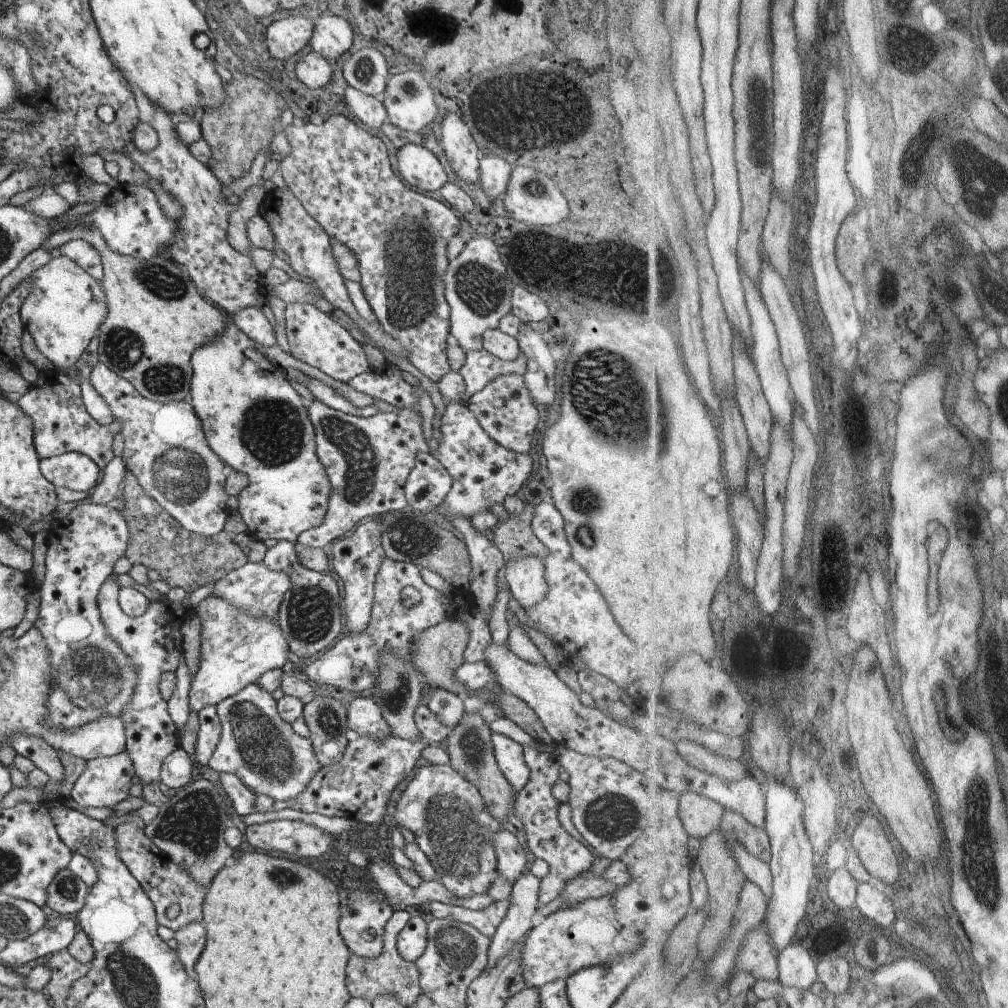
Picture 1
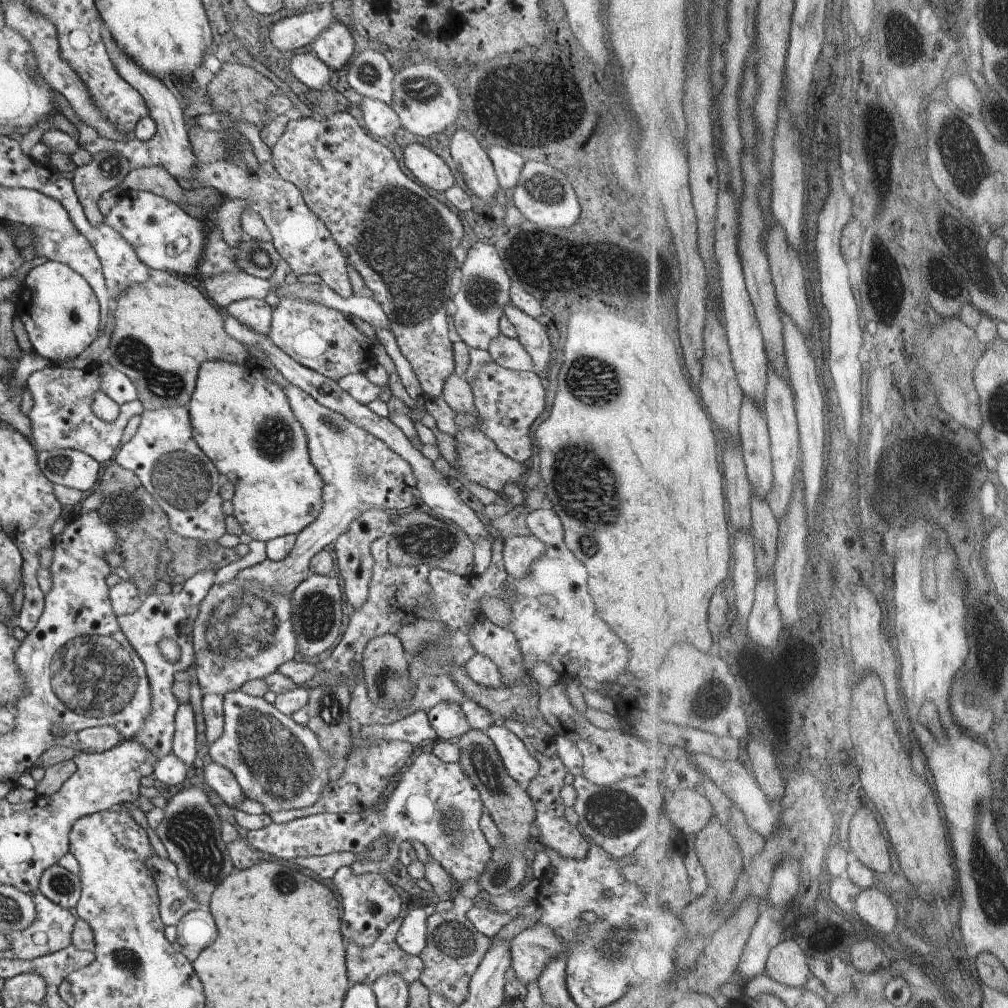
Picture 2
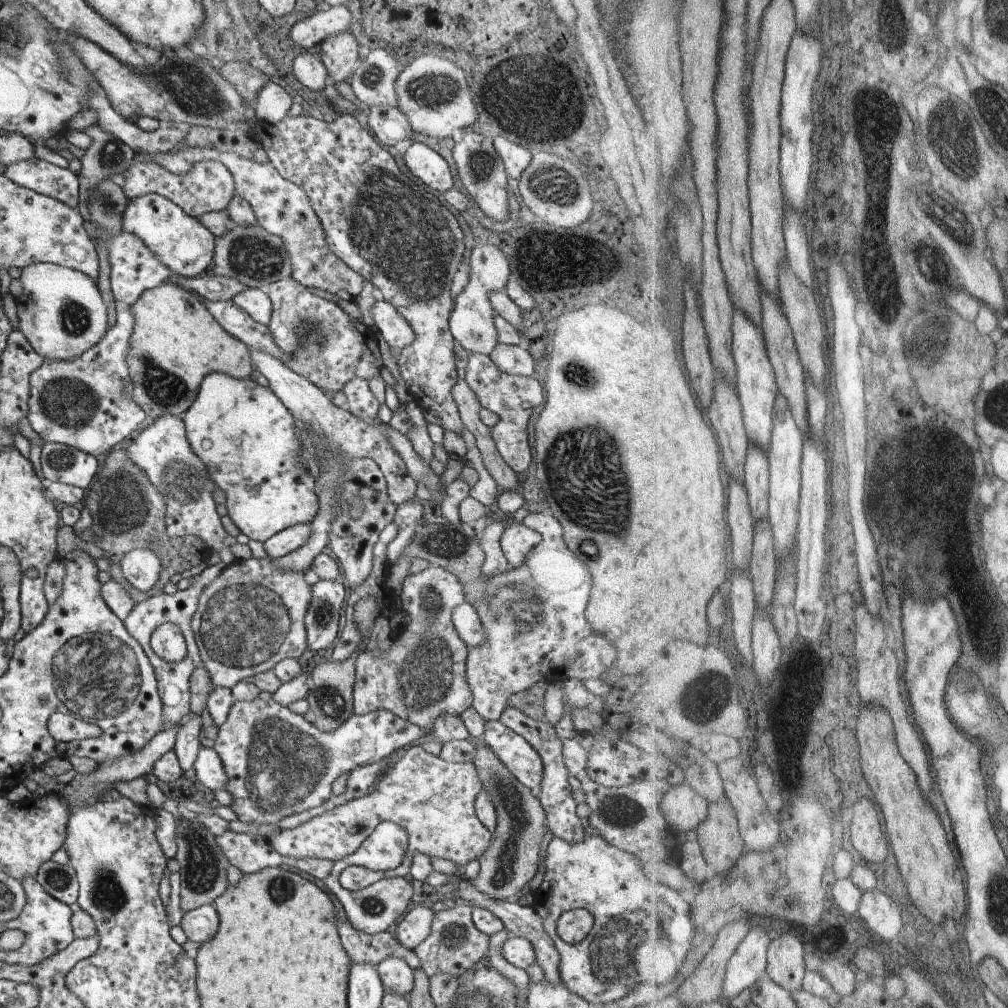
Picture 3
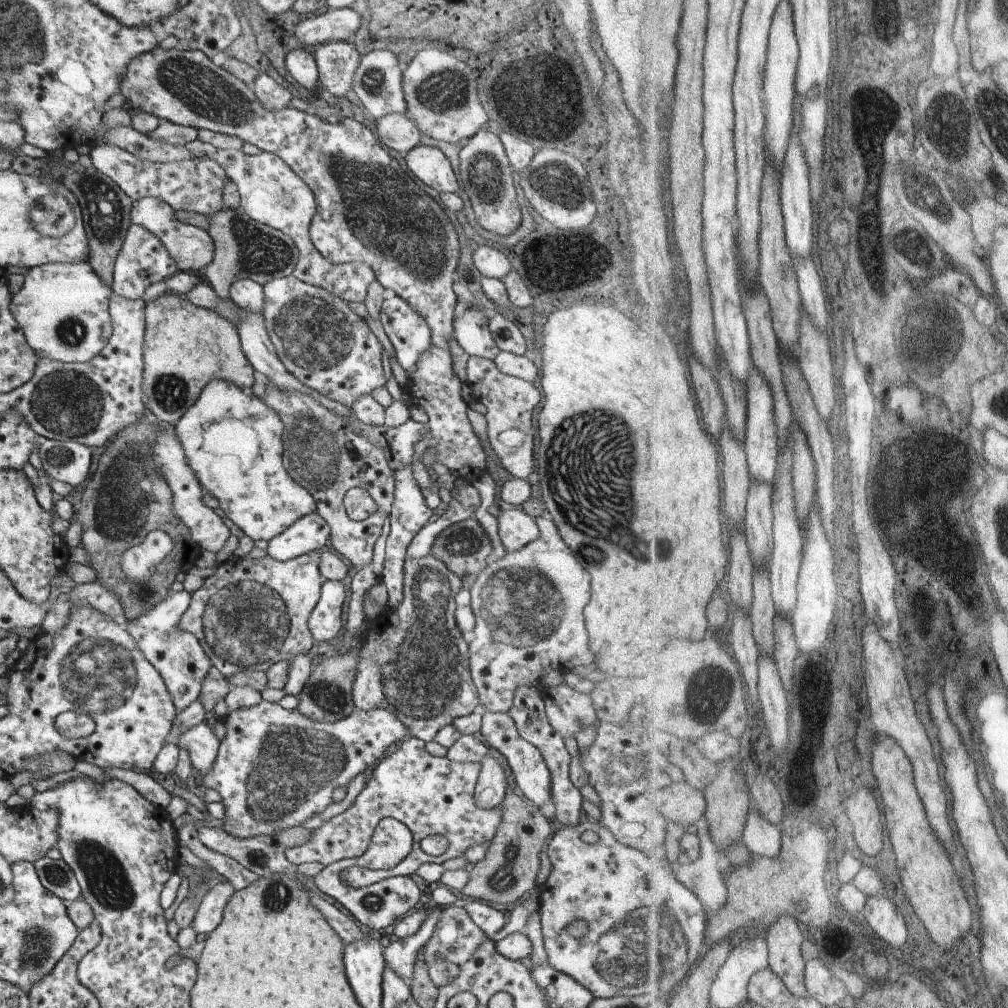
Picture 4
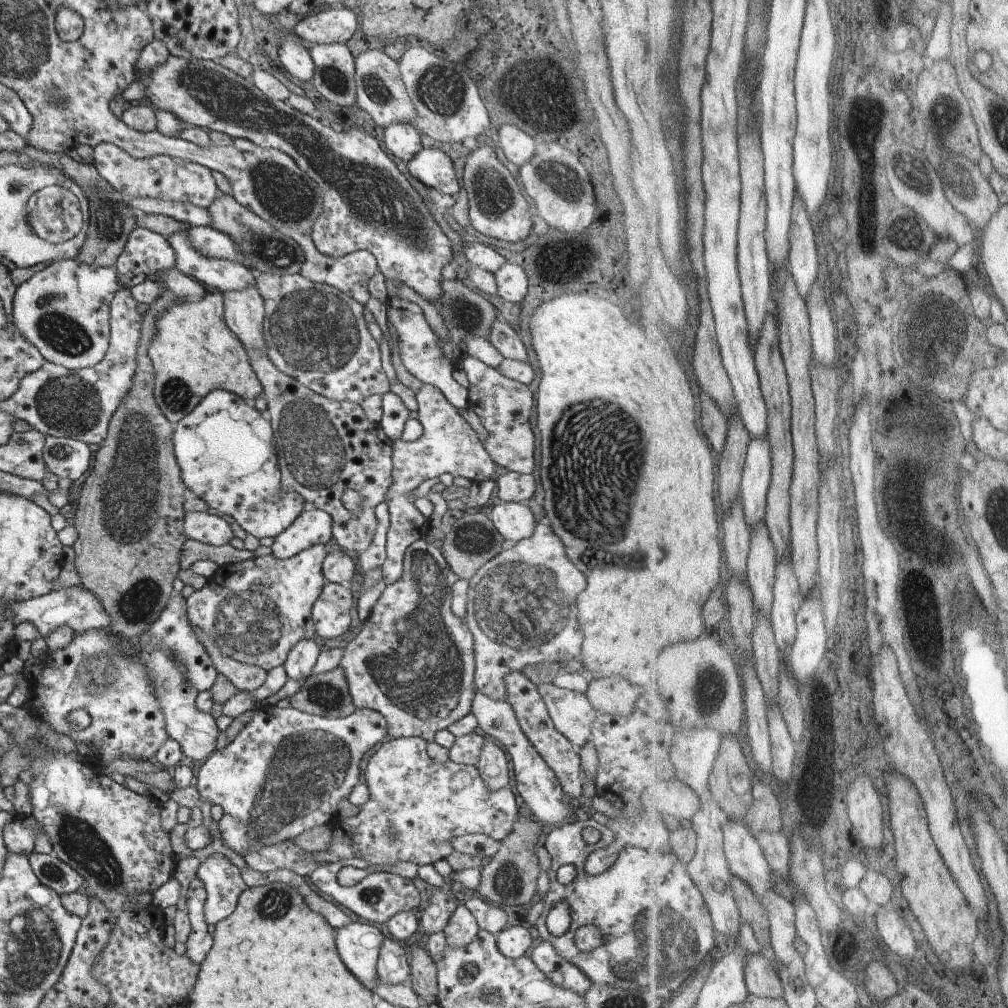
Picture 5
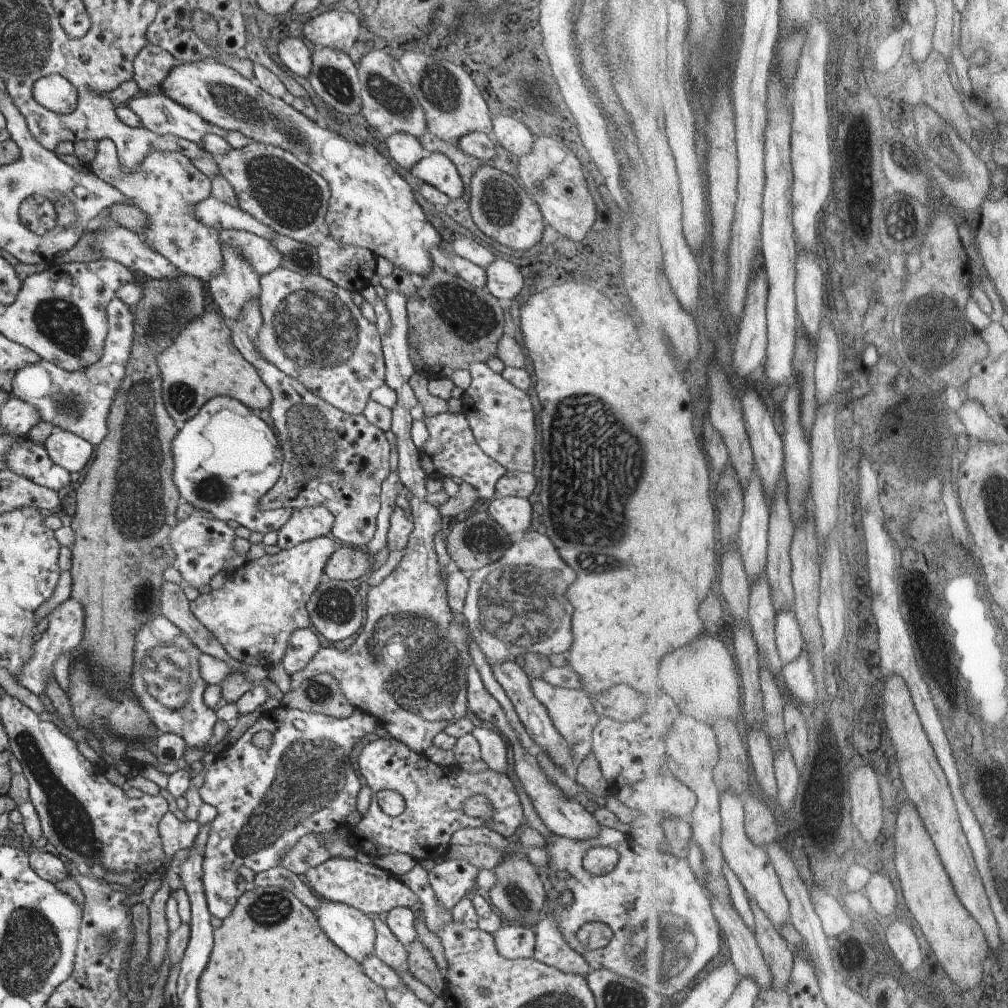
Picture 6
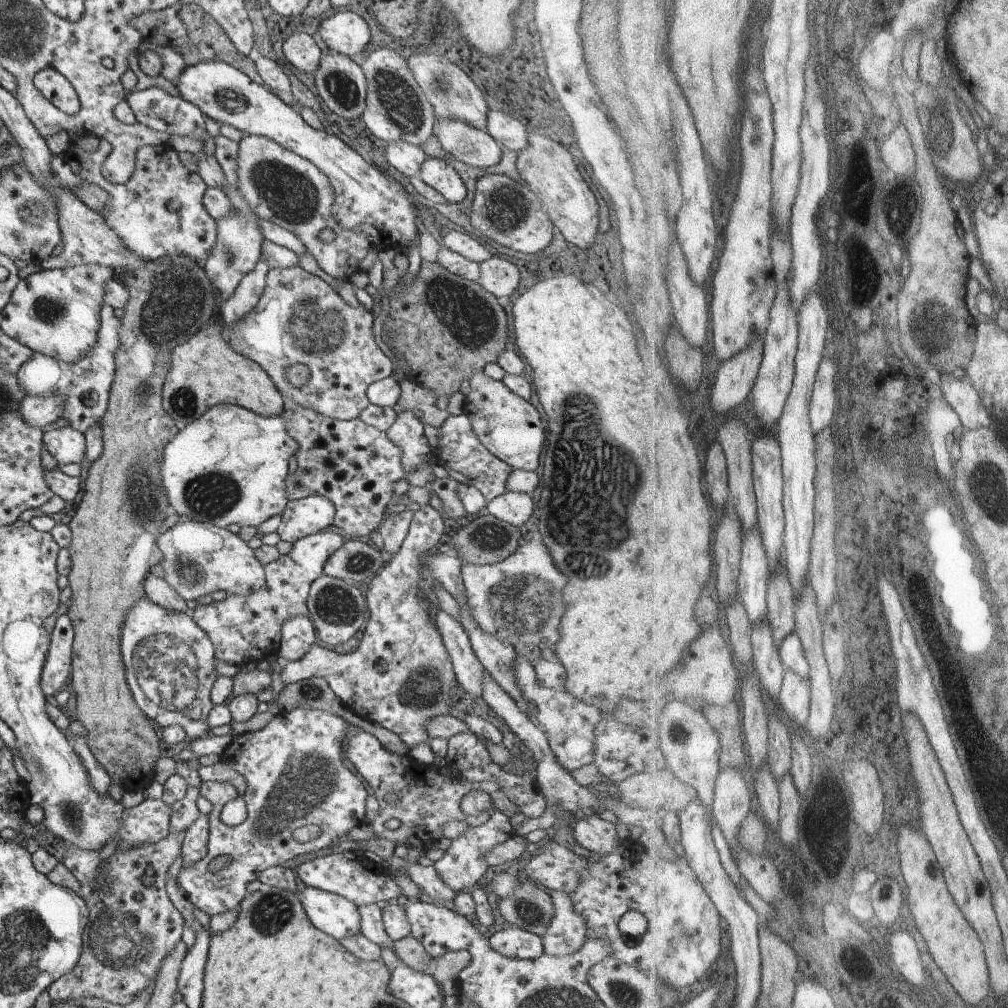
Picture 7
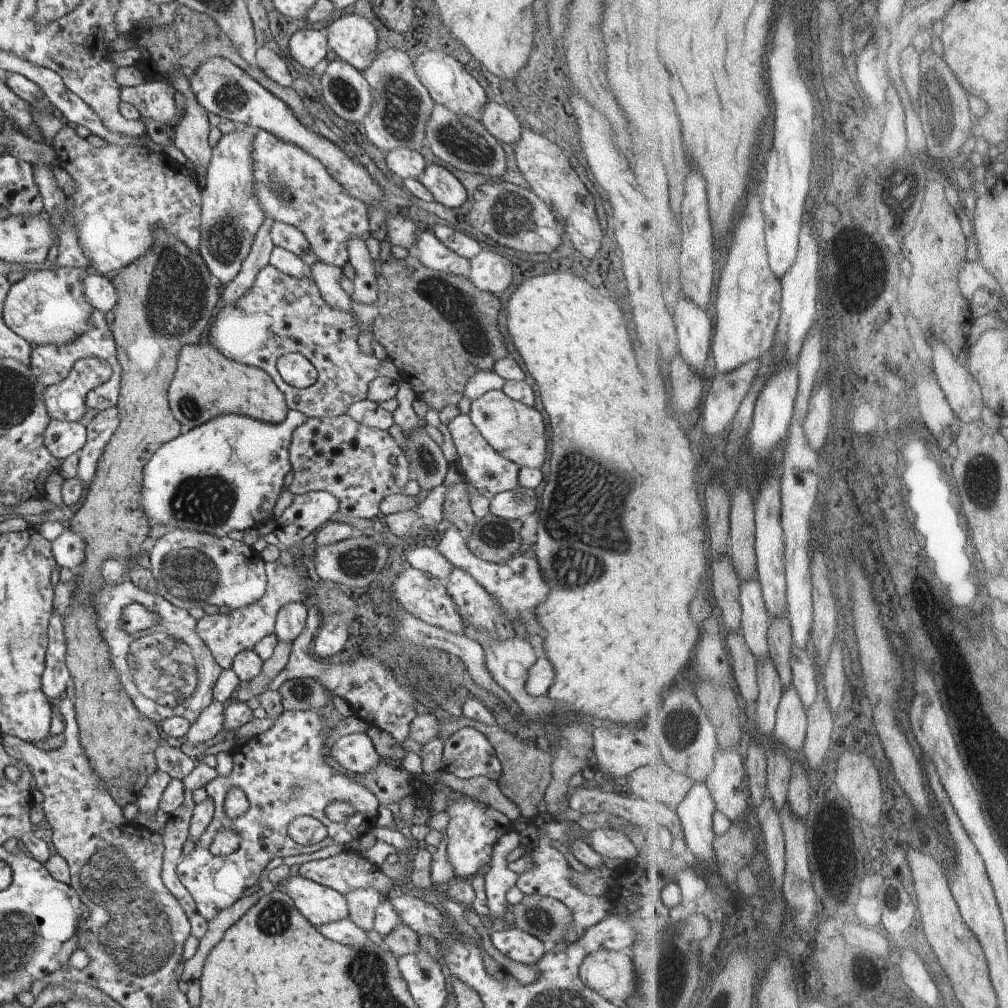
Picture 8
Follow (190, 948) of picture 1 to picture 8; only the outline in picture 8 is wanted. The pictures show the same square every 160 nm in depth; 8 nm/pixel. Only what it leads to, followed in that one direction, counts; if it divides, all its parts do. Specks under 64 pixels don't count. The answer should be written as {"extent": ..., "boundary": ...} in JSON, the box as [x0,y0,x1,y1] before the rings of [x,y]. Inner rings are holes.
{"extent":[177,711,380,921],"boundary":[[[283,711],[269,730],[255,737],[250,737],[247,742],[242,742],[241,745],[236,745],[232,749],[233,769],[230,776],[218,776],[205,785],[207,796],[212,799],[215,811],[208,828],[195,844],[191,854],[183,856],[178,863],[177,875],[180,882],[192,895],[199,913],[207,921],[212,920],[222,909],[231,907],[237,900],[246,896],[246,889],[258,882],[265,863],[273,858],[310,854],[331,844],[345,846],[354,839],[360,839],[377,824],[380,805],[378,797],[363,784],[344,776],[324,761],[331,739],[330,735],[324,732],[322,722],[324,719],[321,711]],[[230,788],[240,788],[249,802],[247,812],[235,819],[230,819],[224,812],[224,799]],[[340,800],[347,801],[355,810],[355,813],[343,824],[328,820],[325,813],[326,806]],[[301,816],[314,817],[327,828],[327,835],[318,844],[303,847],[290,838],[287,831],[288,825],[295,818]],[[222,829],[236,830],[239,834],[238,850],[230,856],[214,856],[209,849],[216,833]]]}

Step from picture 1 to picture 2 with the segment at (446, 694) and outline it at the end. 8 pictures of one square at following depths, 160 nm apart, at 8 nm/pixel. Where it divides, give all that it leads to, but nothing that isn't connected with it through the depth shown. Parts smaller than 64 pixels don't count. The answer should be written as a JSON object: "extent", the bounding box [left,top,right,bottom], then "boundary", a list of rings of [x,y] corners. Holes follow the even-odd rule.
{"extent":[427,701,470,740],"boundary":[[[440,701],[427,712],[427,717],[439,740],[456,740],[470,730],[461,704],[454,701]]]}

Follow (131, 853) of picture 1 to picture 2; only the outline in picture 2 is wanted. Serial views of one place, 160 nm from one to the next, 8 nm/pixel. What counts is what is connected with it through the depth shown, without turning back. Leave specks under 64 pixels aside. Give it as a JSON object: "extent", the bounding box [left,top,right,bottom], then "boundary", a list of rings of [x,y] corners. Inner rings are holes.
{"extent":[145,852,200,926],"boundary":[[[154,852],[145,860],[146,866],[151,871],[151,876],[155,880],[157,886],[157,893],[159,896],[159,915],[161,916],[164,926],[177,926],[183,916],[190,911],[200,908],[200,904],[196,901],[193,892],[182,882],[175,865],[169,858],[162,858]],[[180,902],[178,910],[172,910],[172,904]]]}

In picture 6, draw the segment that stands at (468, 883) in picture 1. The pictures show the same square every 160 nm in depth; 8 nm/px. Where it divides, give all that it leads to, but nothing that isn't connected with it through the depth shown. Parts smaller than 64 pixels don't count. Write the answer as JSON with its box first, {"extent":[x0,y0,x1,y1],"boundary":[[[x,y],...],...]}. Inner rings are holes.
{"extent":[350,736,525,864],"boundary":[[[392,736],[380,737],[377,741],[367,743],[358,756],[358,768],[366,784],[374,792],[374,802],[354,828],[350,828],[350,844],[371,857],[406,853],[418,864],[423,860],[434,861],[435,858],[445,856],[452,835],[466,826],[484,827],[489,824],[498,834],[510,838],[520,826],[525,825],[520,799],[506,774],[490,769],[472,772],[456,764],[444,768],[435,765],[425,754],[420,754],[418,768],[418,752]],[[398,780],[402,780],[402,784],[398,784]],[[396,786],[400,786],[402,790],[396,790]],[[382,789],[392,789],[401,794],[410,810],[404,809],[397,817],[384,814],[375,800],[375,794]],[[476,795],[485,796],[490,801],[489,822],[482,817],[469,817],[464,812],[465,800]]]}

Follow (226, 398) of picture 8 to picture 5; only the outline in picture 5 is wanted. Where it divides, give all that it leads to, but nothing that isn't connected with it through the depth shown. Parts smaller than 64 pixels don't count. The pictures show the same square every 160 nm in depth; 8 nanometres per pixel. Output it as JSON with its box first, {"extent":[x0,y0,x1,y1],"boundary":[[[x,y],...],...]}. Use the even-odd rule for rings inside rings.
{"extent":[147,290,263,424],"boundary":[[[213,290],[194,302],[170,304],[155,320],[156,332],[147,350],[155,370],[153,395],[173,424],[190,414],[213,388],[233,392],[251,403],[263,392],[248,352],[226,324],[223,304],[222,292]]]}

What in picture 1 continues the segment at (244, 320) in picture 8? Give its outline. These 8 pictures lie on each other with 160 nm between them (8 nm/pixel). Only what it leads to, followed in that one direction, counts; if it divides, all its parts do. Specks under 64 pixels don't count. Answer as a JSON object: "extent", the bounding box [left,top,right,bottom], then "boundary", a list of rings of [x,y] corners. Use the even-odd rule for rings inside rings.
{"extent":[285,303,368,383],"boundary":[[[287,303],[285,308],[286,338],[292,357],[317,368],[332,378],[348,383],[351,378],[368,370],[367,354],[346,328],[327,313],[310,303]]]}

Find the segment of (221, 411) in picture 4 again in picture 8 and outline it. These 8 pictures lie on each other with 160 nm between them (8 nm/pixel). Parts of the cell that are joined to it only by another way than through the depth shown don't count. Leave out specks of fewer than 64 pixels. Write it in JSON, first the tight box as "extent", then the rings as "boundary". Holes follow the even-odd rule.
{"extent":[141,410,307,537],"boundary":[[[289,410],[286,418],[279,423],[269,423],[261,421],[246,415],[236,413],[224,413],[207,420],[204,424],[199,424],[196,428],[191,428],[188,432],[178,435],[176,438],[161,444],[161,447],[154,453],[154,456],[146,463],[143,470],[143,479],[141,484],[141,507],[145,515],[151,518],[157,518],[159,523],[165,524],[168,529],[183,528],[186,530],[195,530],[206,534],[213,534],[215,537],[225,537],[232,530],[246,530],[247,528],[259,527],[270,519],[273,519],[274,506],[280,498],[280,494],[285,489],[284,476],[290,472],[291,459],[290,448],[292,432],[297,426],[300,426],[307,416],[304,413]]]}

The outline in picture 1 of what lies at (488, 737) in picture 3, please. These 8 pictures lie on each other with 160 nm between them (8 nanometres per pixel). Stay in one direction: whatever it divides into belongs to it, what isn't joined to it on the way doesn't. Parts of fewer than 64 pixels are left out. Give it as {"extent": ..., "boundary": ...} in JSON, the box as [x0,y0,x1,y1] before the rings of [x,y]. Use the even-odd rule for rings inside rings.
{"extent":[491,733,531,794],"boundary":[[[491,733],[491,741],[498,768],[511,784],[513,792],[518,794],[531,775],[524,758],[524,747],[510,737],[498,733]]]}

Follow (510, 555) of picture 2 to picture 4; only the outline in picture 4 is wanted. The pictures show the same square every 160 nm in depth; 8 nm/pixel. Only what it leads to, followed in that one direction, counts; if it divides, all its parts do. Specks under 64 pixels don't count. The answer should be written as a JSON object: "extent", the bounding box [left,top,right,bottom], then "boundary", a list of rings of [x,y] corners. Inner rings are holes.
{"extent":[499,508,539,554],"boundary":[[[518,508],[500,511],[499,535],[506,552],[513,554],[538,538],[539,528],[536,521]]]}

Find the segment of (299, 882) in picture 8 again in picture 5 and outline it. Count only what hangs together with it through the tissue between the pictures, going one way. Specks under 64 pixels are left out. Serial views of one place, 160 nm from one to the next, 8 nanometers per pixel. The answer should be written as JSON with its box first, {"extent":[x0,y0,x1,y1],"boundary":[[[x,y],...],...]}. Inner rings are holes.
{"extent":[335,919,386,994],"boundary":[[[359,919],[336,930],[335,943],[342,962],[375,994],[374,990],[379,983],[377,960],[386,938],[376,926]]]}

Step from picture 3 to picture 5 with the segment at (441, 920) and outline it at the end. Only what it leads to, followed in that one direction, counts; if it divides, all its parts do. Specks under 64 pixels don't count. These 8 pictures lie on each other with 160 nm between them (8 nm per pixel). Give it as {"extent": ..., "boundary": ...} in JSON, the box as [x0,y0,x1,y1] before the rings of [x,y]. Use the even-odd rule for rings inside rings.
{"extent":[443,904,480,949],"boundary":[[[458,904],[443,933],[446,937],[447,946],[451,949],[464,948],[470,944],[480,932],[475,916],[468,910],[466,905]]]}

